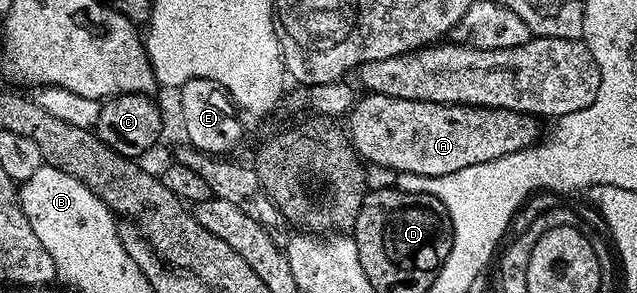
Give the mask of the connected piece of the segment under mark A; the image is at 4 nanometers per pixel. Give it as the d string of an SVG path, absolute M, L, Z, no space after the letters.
M377 92L364 94L347 113L346 131L361 160L409 176L445 176L478 162L490 162L506 154L520 152L541 139L541 121L537 117L505 108L481 108L466 104L435 104L406 98L390 98Z

